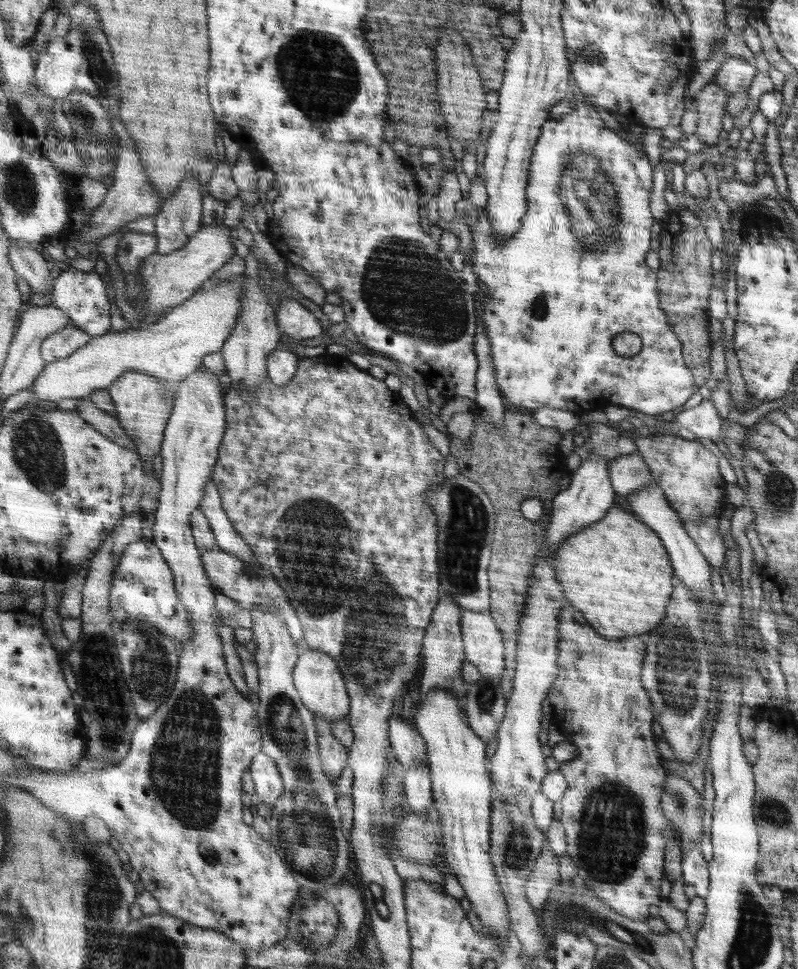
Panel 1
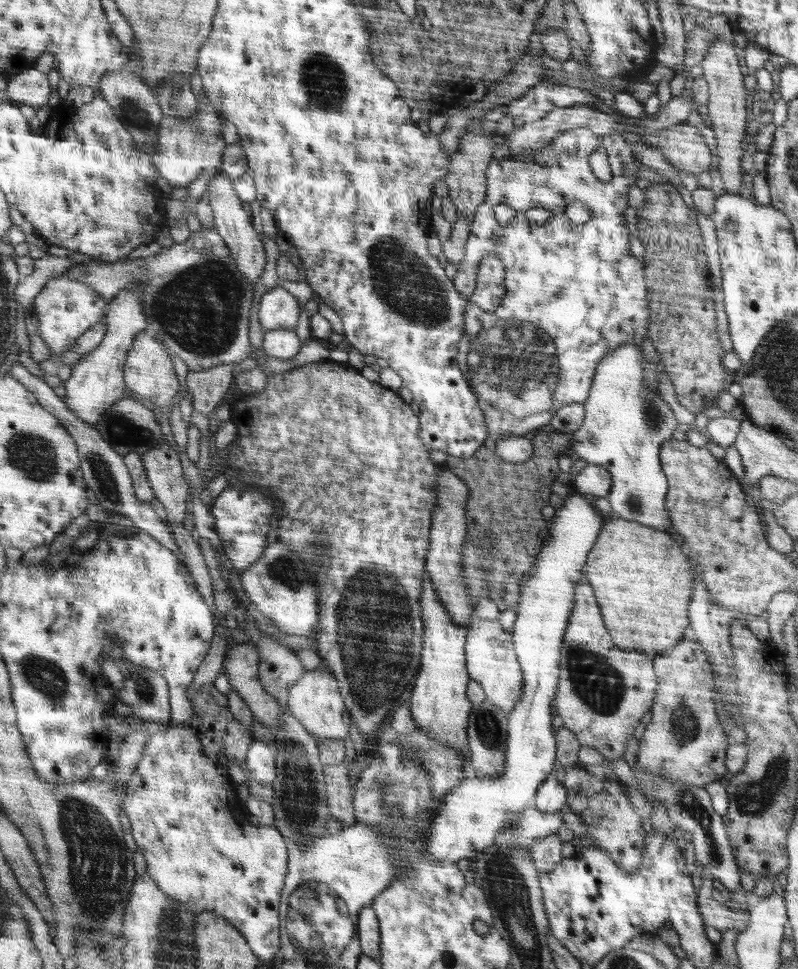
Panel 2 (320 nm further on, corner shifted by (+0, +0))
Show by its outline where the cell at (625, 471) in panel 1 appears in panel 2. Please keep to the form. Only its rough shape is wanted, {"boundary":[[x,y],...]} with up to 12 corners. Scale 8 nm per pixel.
{"boundary":[[588,463],[571,481],[571,491],[607,497],[611,473]]}

